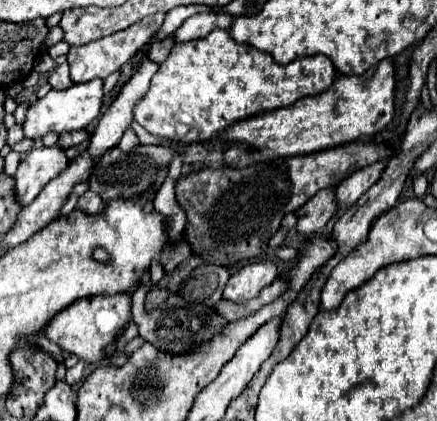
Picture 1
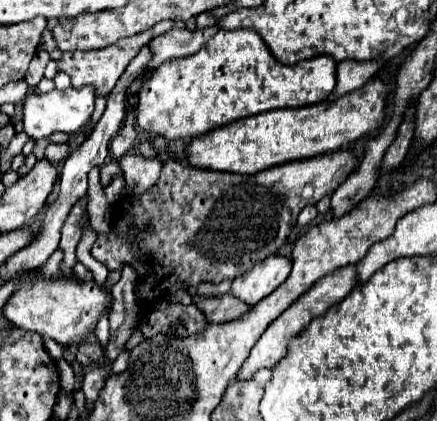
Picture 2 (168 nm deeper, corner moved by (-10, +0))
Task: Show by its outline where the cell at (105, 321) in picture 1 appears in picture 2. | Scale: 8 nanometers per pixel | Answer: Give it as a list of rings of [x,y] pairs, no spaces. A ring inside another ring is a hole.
[[[36,280],[28,286],[22,286],[12,294],[12,298],[4,304],[2,314],[6,320],[22,330],[36,332],[40,336],[50,336],[58,344],[78,344],[84,340],[100,320],[106,306],[112,304],[112,296],[104,292],[96,282],[76,282],[76,280]]]

